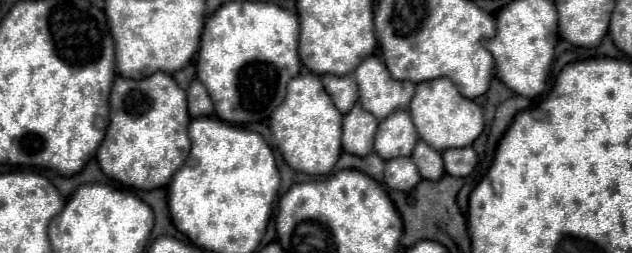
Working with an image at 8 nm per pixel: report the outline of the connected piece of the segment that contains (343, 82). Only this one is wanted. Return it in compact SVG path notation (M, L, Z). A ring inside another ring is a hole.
M322 75L322 83L326 87L326 93L334 99L334 105L338 107L338 111L342 115L346 111L350 111L350 107L356 101L356 95L358 95L358 85L354 83L354 79L350 75L344 75L344 77Z

